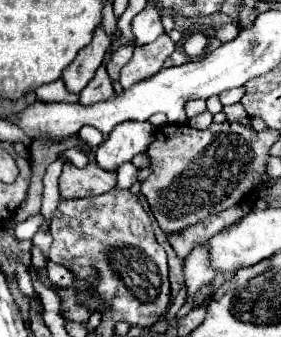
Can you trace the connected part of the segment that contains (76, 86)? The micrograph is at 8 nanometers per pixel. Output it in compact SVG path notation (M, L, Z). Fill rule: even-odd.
M102 24L96 26L92 42L80 50L80 54L76 56L76 60L72 62L72 66L68 66L64 70L64 74L62 74L62 78L66 82L66 88L70 92L78 94L78 92L84 90L84 86L94 78L94 72L102 64L102 58L104 58L106 50L110 48L110 44L112 44L112 40L104 32Z

